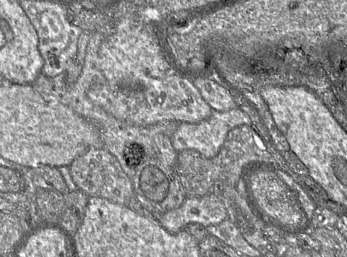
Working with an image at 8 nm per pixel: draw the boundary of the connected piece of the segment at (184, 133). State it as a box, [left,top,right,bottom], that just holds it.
[171,107,252,158]

